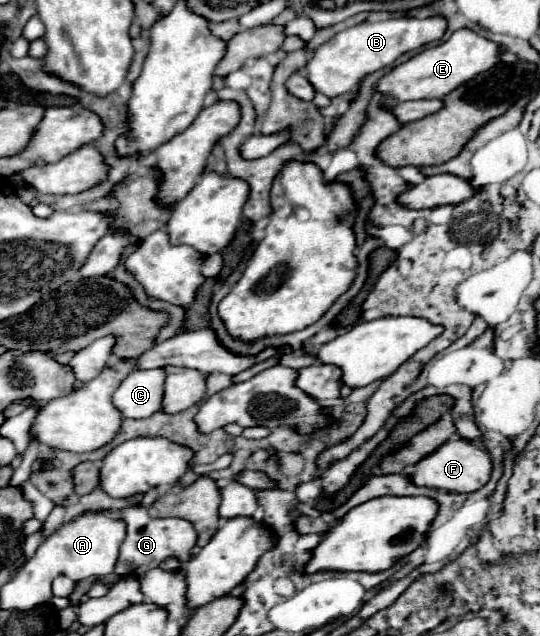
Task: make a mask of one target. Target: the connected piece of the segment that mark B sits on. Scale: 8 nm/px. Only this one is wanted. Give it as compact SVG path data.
M402 16L396 20L382 20L382 22L362 22L344 32L338 32L326 44L322 44L314 58L308 62L308 80L314 88L330 98L346 94L354 90L368 74L390 68L396 58L406 52L414 52L430 42L436 42L444 36L448 22L444 16L430 16L430 18L416 18L416 16Z

